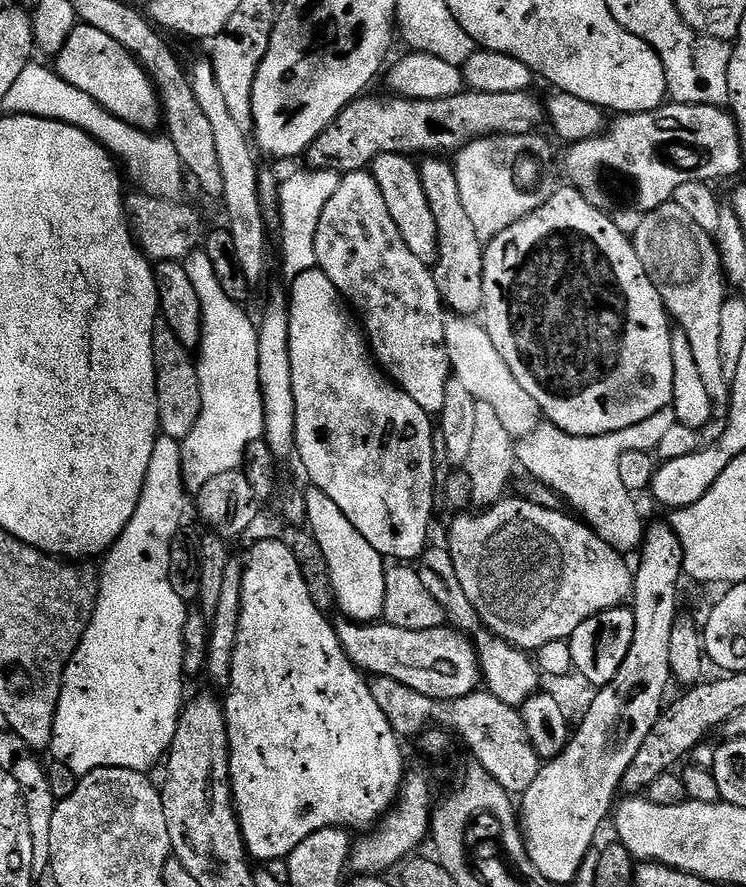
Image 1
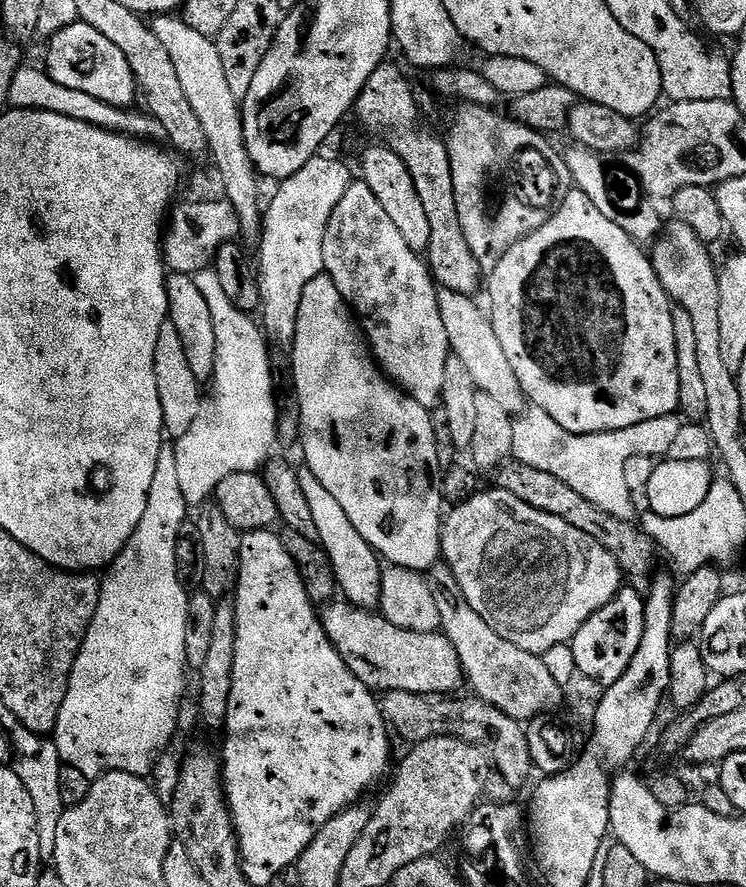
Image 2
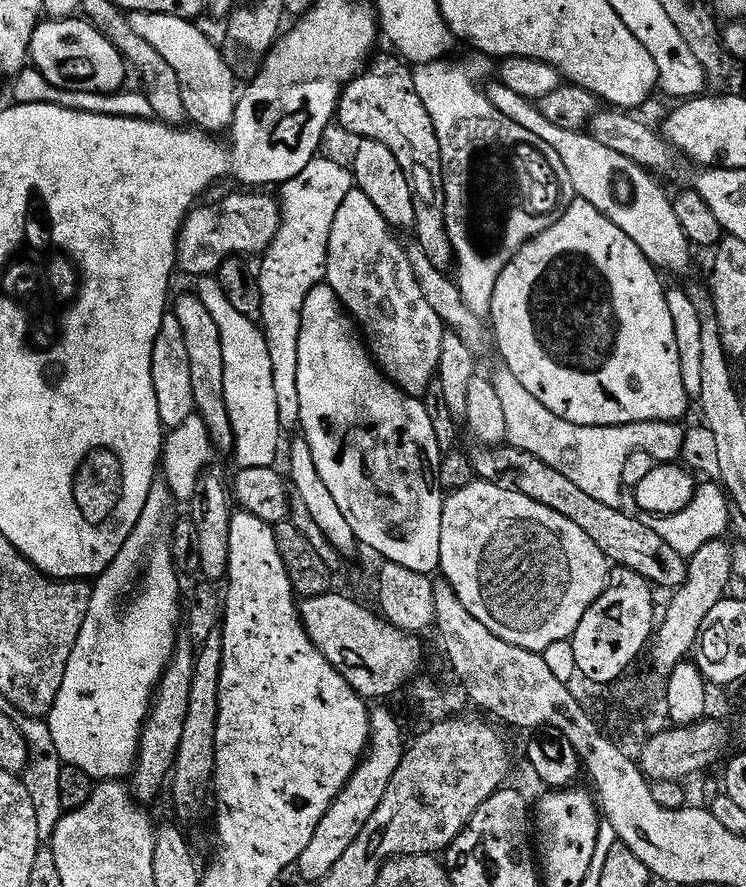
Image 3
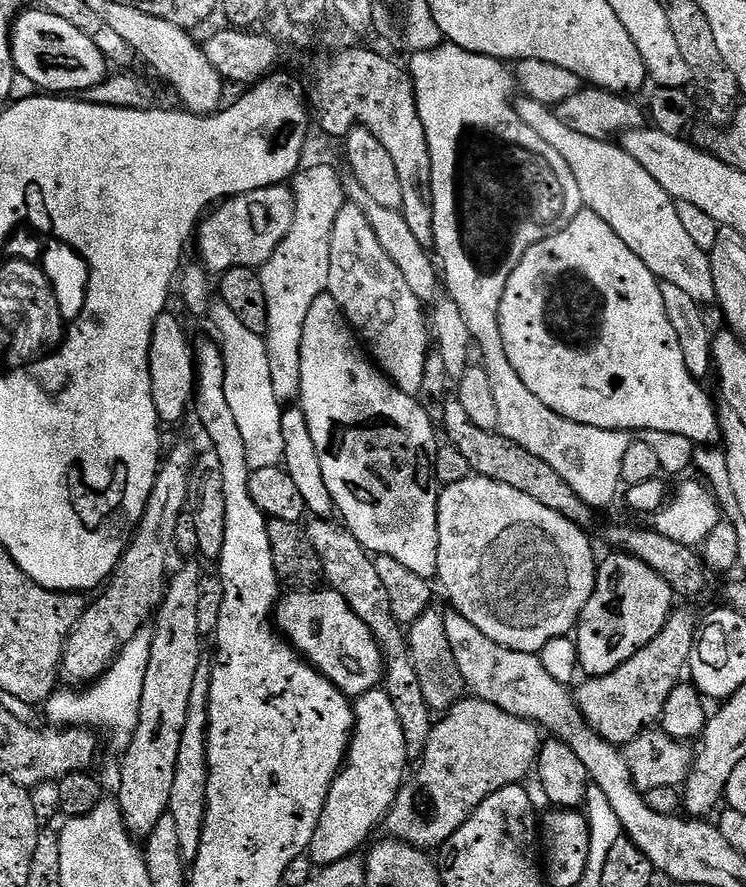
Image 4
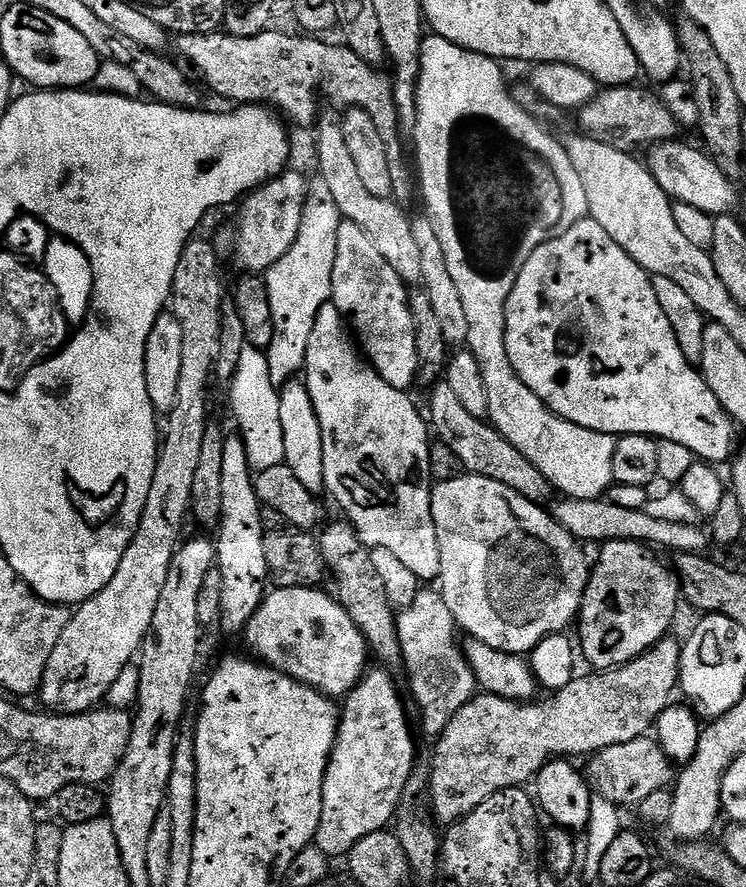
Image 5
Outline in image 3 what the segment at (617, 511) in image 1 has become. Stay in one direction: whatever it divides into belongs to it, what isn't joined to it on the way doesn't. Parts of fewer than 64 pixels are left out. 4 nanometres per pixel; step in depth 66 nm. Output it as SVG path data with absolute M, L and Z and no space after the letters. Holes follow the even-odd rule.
M497 368L491 381L498 390L498 398L502 398L502 411L506 413L507 443L529 452L534 458L540 458L546 466L554 466L558 474L566 474L566 478L570 478L574 486L586 490L590 498L598 498L598 502L606 502L606 506L621 507L620 492L624 488L622 469L626 467L626 458L630 458L630 454L645 452L661 465L680 460L686 431L683 423L655 420L609 428L571 424L546 410L546 406L542 406L542 402L538 402L538 398L534 398L534 394L530 394L530 390L526 390L526 386L522 386L508 368Z

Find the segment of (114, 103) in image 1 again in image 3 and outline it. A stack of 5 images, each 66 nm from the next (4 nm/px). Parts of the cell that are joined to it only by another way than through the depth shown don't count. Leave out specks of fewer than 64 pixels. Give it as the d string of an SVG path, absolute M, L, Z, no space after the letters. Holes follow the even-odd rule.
M83 18L49 20L37 24L32 35L31 67L41 72L55 88L71 92L119 92L120 51L94 25Z

